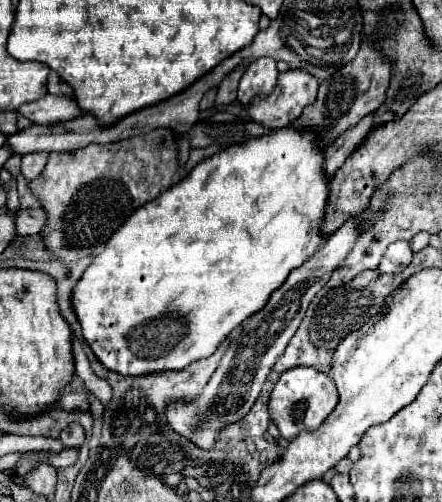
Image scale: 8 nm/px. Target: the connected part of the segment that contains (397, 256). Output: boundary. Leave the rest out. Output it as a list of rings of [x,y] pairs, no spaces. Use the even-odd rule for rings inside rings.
[[[396,241],[392,243],[386,253],[384,253],[384,259],[380,261],[378,265],[378,271],[380,273],[398,273],[402,271],[408,263],[412,261],[412,249],[406,241]]]

